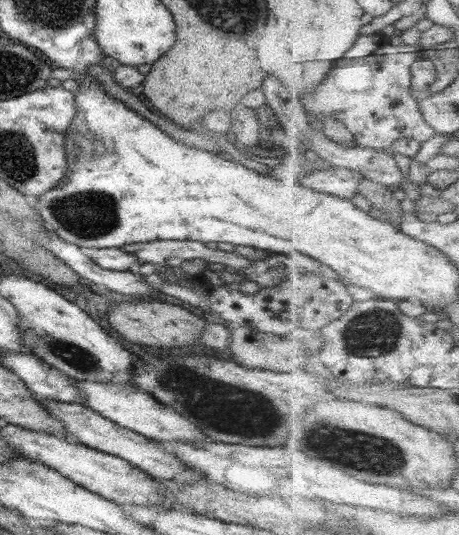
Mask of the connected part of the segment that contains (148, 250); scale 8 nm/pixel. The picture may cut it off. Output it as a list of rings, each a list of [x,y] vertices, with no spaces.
[[[151,241],[125,245],[121,249],[137,255],[141,263],[154,263],[160,266],[181,267],[182,261],[187,261],[187,259],[204,259],[208,263],[229,265],[236,270],[253,264],[253,261],[235,251],[211,249],[199,241]]]

